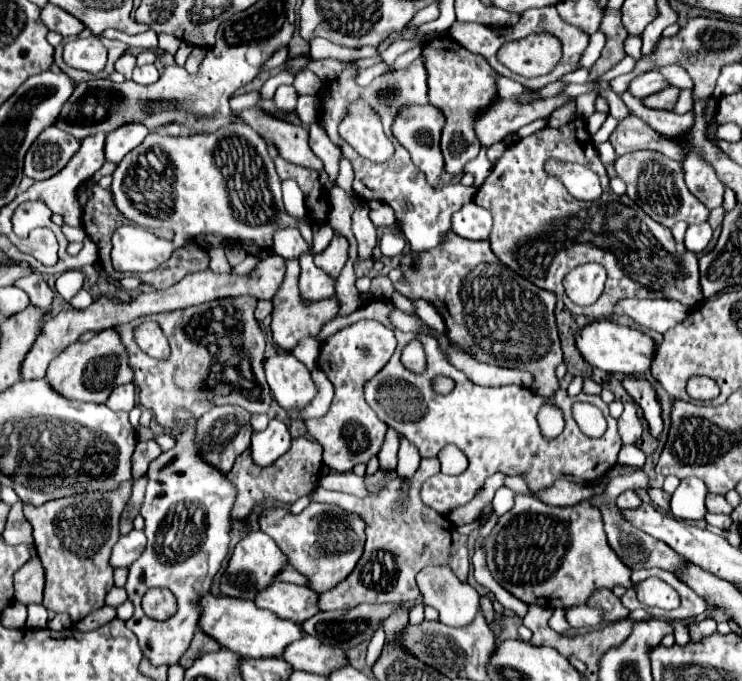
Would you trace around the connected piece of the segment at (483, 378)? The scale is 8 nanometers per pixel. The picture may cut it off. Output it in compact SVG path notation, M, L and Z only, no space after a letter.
M434 334L442 346L442 350L446 350L450 354L450 362L460 368L462 372L466 372L466 376L470 380L474 380L476 384L482 386L504 386L504 384L520 384L524 388L532 386L534 376L530 372L524 370L516 370L516 368L500 368L500 366L490 366L484 362L478 362L476 358L472 358L470 354L462 354L462 352L454 352L448 348L446 344L446 336L444 334Z

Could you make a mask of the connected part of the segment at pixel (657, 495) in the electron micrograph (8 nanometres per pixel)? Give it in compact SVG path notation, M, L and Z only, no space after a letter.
M648 488L648 496L656 506L660 506L662 510L668 510L668 502L670 502L668 492L664 492L662 488Z

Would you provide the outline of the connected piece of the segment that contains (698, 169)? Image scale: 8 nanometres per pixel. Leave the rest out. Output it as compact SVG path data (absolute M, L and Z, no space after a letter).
M698 150L686 152L686 156L680 164L684 168L684 182L694 196L708 210L722 206L724 184L718 180L712 164L708 164L708 160L704 160L704 156L700 156Z

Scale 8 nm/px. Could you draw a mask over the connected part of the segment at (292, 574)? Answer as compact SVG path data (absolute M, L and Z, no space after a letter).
M286 566L284 572L280 572L280 576L276 576L276 580L284 580L284 582L296 582L296 584L306 584L306 578L302 574L298 574L292 566Z

